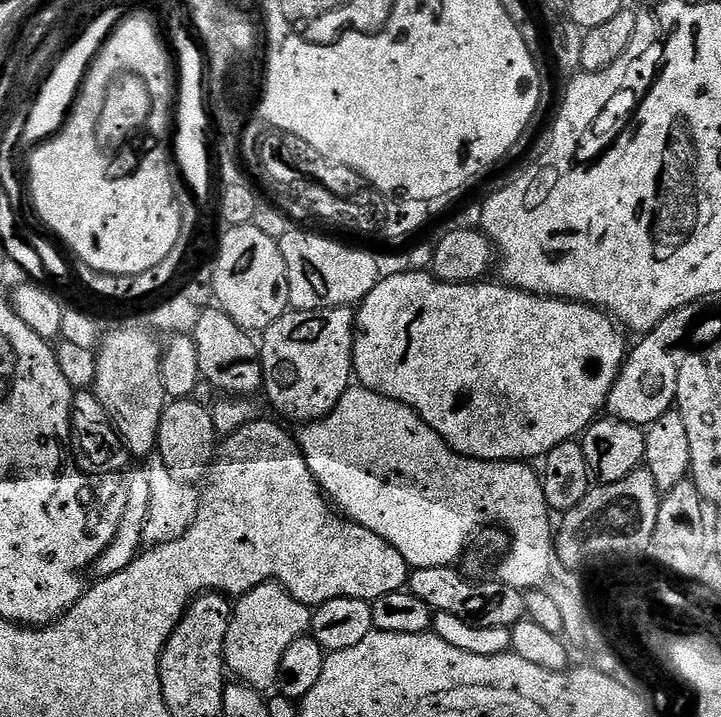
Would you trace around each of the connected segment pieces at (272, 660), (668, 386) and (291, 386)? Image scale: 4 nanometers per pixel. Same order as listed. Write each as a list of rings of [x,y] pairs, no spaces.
[[[278,583],[263,584],[250,590],[235,601],[230,612],[228,633],[224,643],[224,662],[229,673],[237,681],[251,688],[275,689],[280,679],[282,654],[299,636],[305,635],[312,626],[313,609],[298,602]]]
[[[689,305],[671,311],[658,326],[639,337],[640,345],[627,353],[624,365],[608,395],[607,411],[615,419],[628,424],[647,426],[653,424],[662,414],[671,411],[677,396],[677,370],[679,361],[670,348],[676,347],[686,336],[686,330],[696,318],[697,307]]]
[[[351,307],[323,308],[317,312],[285,312],[282,318],[263,329],[264,341],[261,339],[258,344],[260,365],[264,371],[263,395],[268,395],[269,402],[292,420],[311,422],[330,415],[354,380],[352,347],[356,345],[355,334],[356,312]]]

